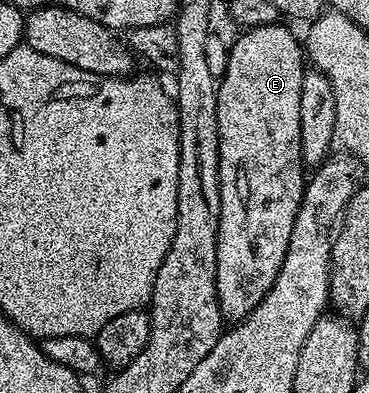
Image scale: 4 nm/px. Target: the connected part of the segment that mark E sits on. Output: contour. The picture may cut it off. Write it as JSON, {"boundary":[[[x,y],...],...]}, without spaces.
{"boundary":[[[278,22],[242,31],[242,36],[237,41],[232,41],[229,49],[229,65],[225,73],[219,77],[217,85],[217,117],[219,118],[219,170],[217,173],[219,174],[221,201],[219,202],[215,282],[217,283],[217,301],[221,307],[222,317],[229,322],[246,320],[255,310],[255,306],[259,306],[259,302],[263,302],[267,290],[271,290],[271,286],[283,266],[283,258],[287,258],[291,230],[295,226],[297,211],[301,209],[301,199],[307,183],[307,168],[301,158],[301,139],[299,138],[299,94],[303,91],[303,74],[307,71],[307,64],[303,59],[302,41],[298,37],[296,40],[292,30],[284,28],[283,25],[284,23]]]}

